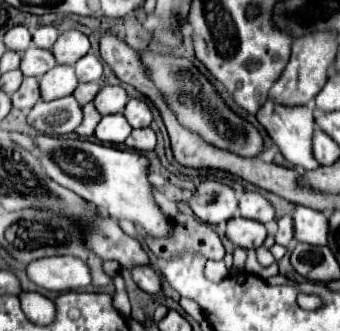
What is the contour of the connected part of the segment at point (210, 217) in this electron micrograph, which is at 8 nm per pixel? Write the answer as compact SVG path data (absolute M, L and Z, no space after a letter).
M204 180L200 182L196 194L190 200L192 212L200 222L206 224L224 224L238 214L238 200L230 186Z

